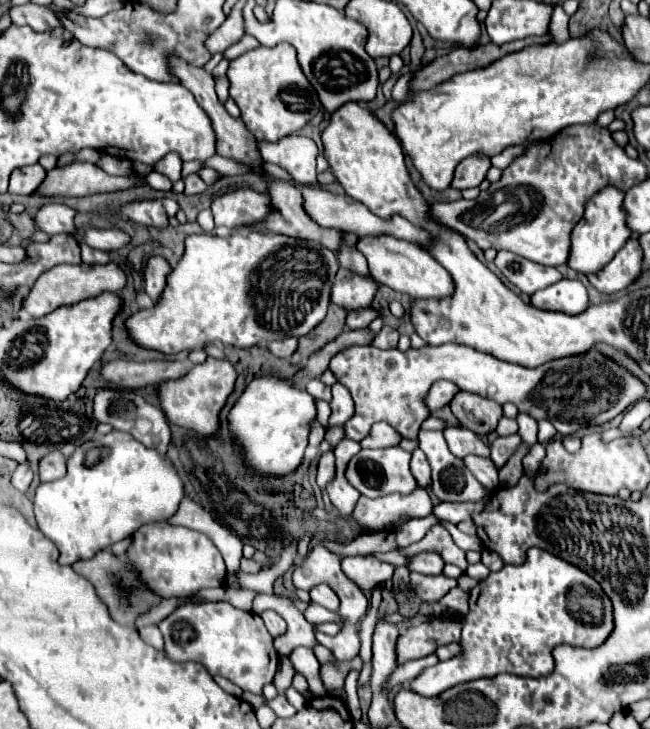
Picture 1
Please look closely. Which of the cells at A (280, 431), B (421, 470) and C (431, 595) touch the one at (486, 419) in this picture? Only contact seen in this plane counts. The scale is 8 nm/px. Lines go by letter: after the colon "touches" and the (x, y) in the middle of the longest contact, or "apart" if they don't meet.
A: apart
B: apart
C: apart

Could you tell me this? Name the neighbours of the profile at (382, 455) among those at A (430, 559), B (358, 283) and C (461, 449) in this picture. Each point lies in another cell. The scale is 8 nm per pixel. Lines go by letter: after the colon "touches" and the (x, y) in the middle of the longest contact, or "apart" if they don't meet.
A: apart
B: apart
C: apart

